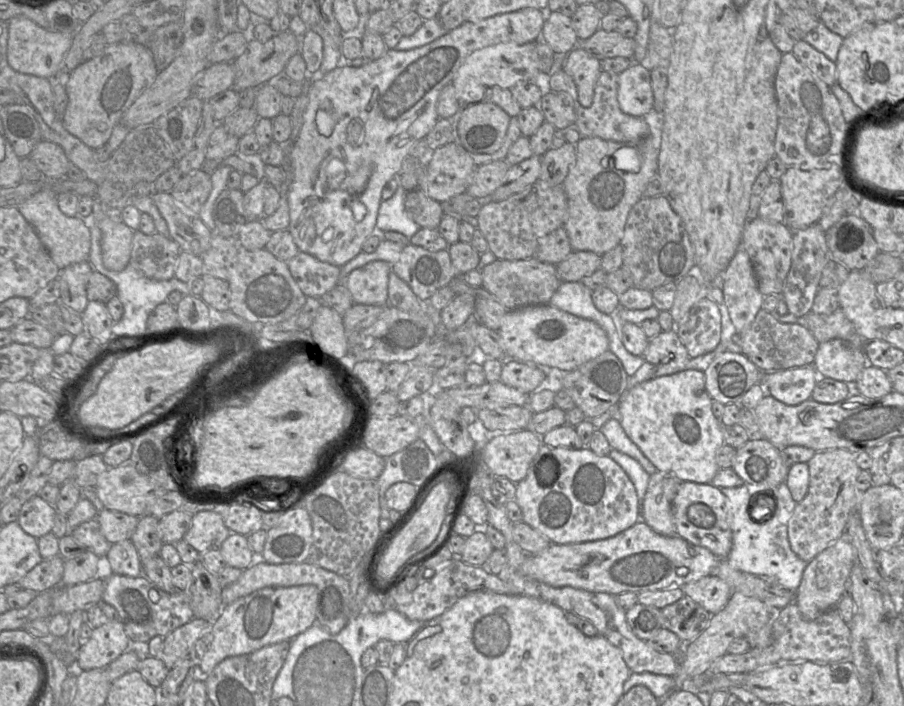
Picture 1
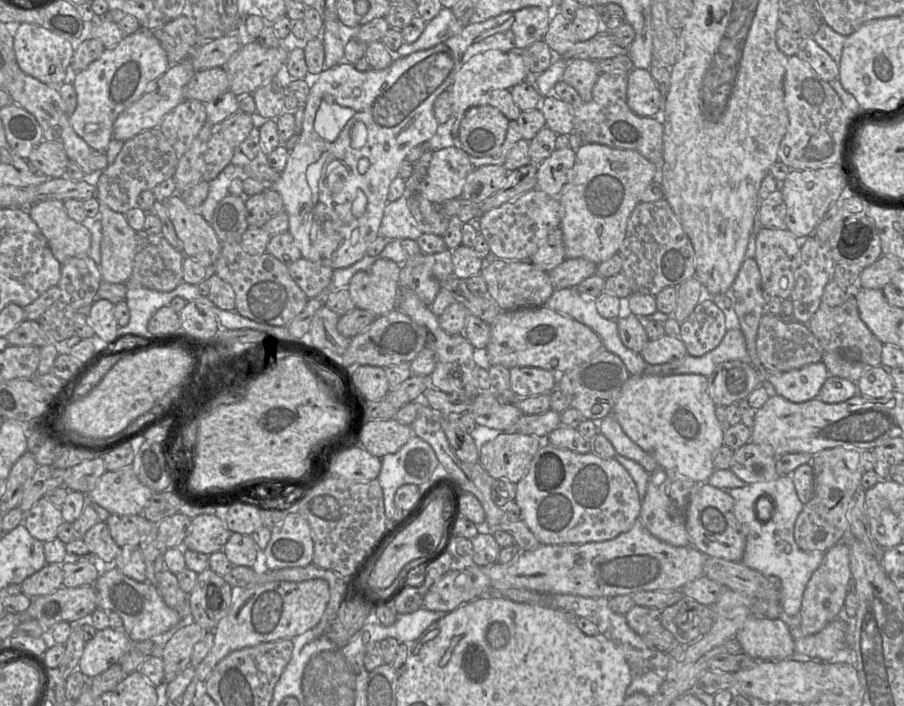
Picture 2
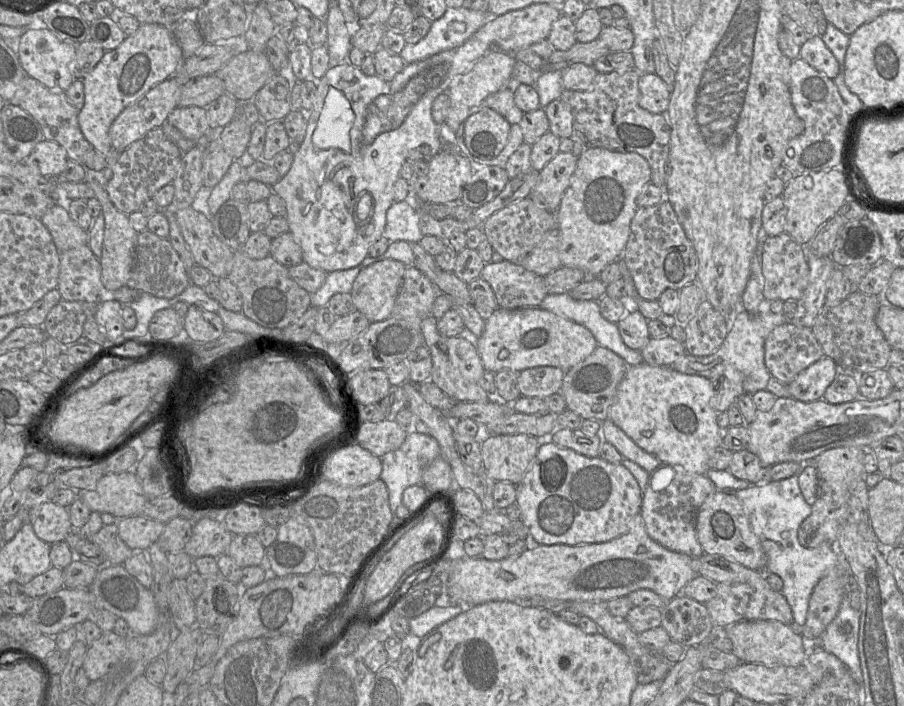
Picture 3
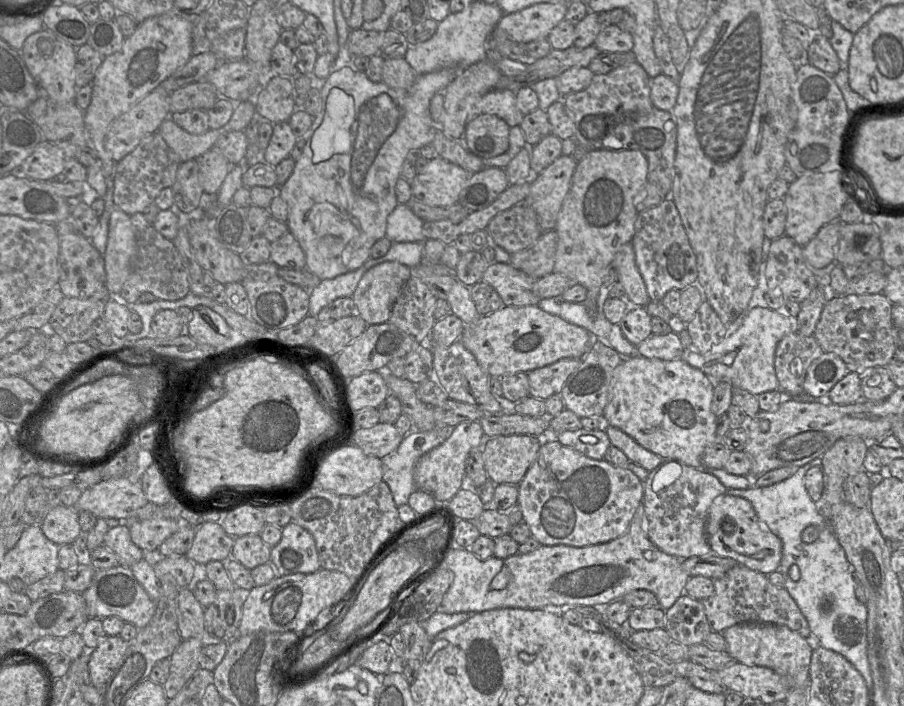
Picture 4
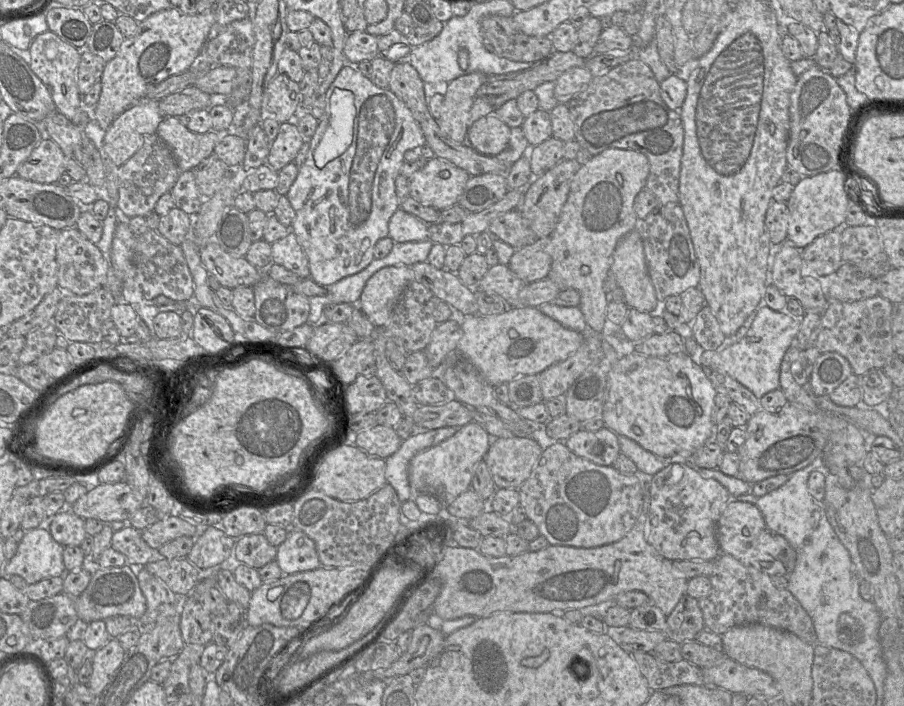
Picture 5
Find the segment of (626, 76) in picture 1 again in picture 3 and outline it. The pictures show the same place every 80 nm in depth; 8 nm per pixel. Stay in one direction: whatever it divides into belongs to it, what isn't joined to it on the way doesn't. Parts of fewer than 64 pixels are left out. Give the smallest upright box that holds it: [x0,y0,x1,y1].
[639,73,671,114]

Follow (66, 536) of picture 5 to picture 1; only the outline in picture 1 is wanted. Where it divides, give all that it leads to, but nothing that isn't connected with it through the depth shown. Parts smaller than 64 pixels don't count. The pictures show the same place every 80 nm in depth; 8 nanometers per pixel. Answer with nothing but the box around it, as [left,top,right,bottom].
[17,495,56,539]

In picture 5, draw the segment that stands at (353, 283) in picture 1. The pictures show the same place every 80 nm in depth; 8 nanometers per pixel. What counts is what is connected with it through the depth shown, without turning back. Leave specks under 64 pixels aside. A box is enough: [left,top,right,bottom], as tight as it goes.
[357,266,414,327]

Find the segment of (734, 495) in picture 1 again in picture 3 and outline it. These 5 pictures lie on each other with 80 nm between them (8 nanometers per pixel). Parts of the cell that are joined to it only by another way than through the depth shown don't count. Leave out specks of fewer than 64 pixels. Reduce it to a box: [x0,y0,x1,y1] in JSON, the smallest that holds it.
[722,473,841,630]

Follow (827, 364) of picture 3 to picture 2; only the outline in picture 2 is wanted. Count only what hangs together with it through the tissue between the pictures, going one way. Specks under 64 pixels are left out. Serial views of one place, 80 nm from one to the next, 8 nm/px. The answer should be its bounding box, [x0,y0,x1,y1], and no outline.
[759,361,830,403]

